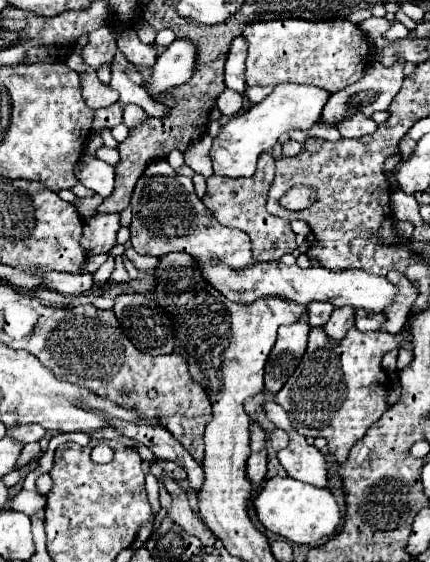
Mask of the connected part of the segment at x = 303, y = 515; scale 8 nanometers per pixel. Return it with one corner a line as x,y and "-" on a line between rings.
275,476
265,482
257,498
253,500
257,518
261,524
277,536
283,536
287,542
319,546
331,540
341,522
339,506
329,488
317,488
295,480
291,476

